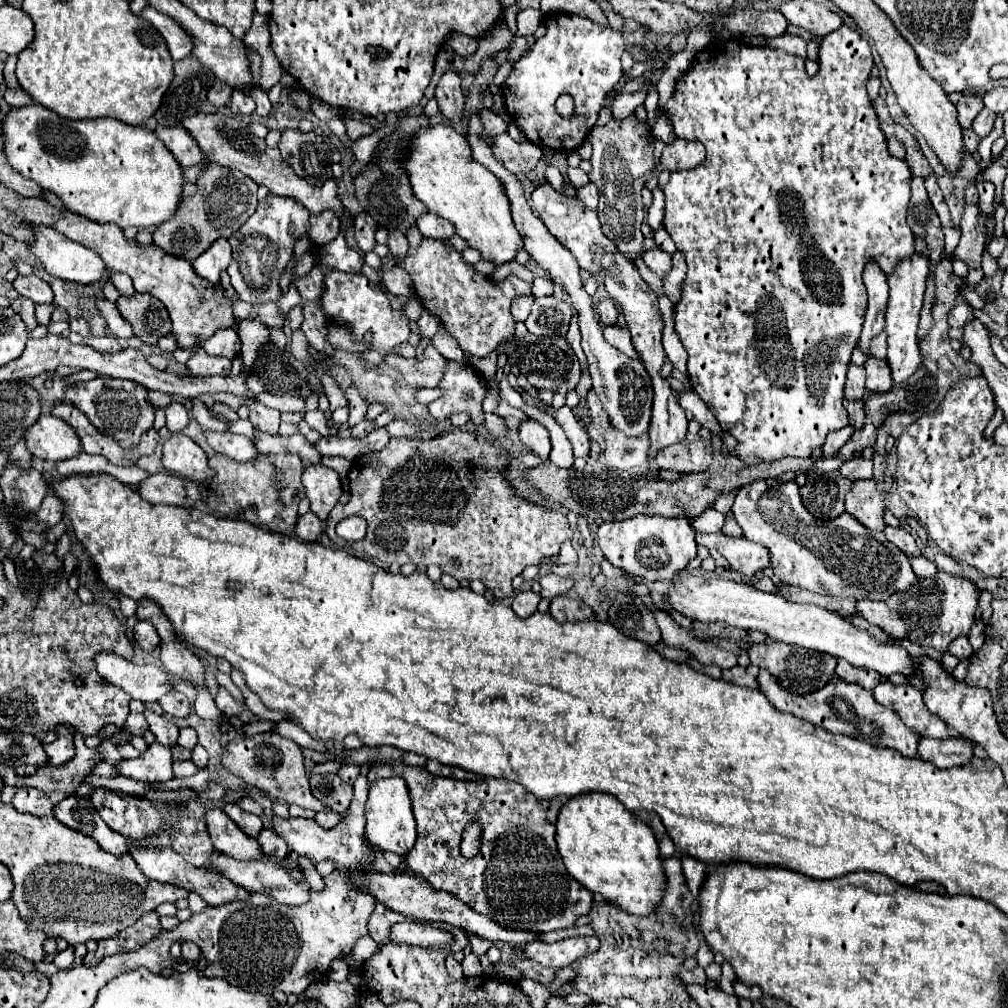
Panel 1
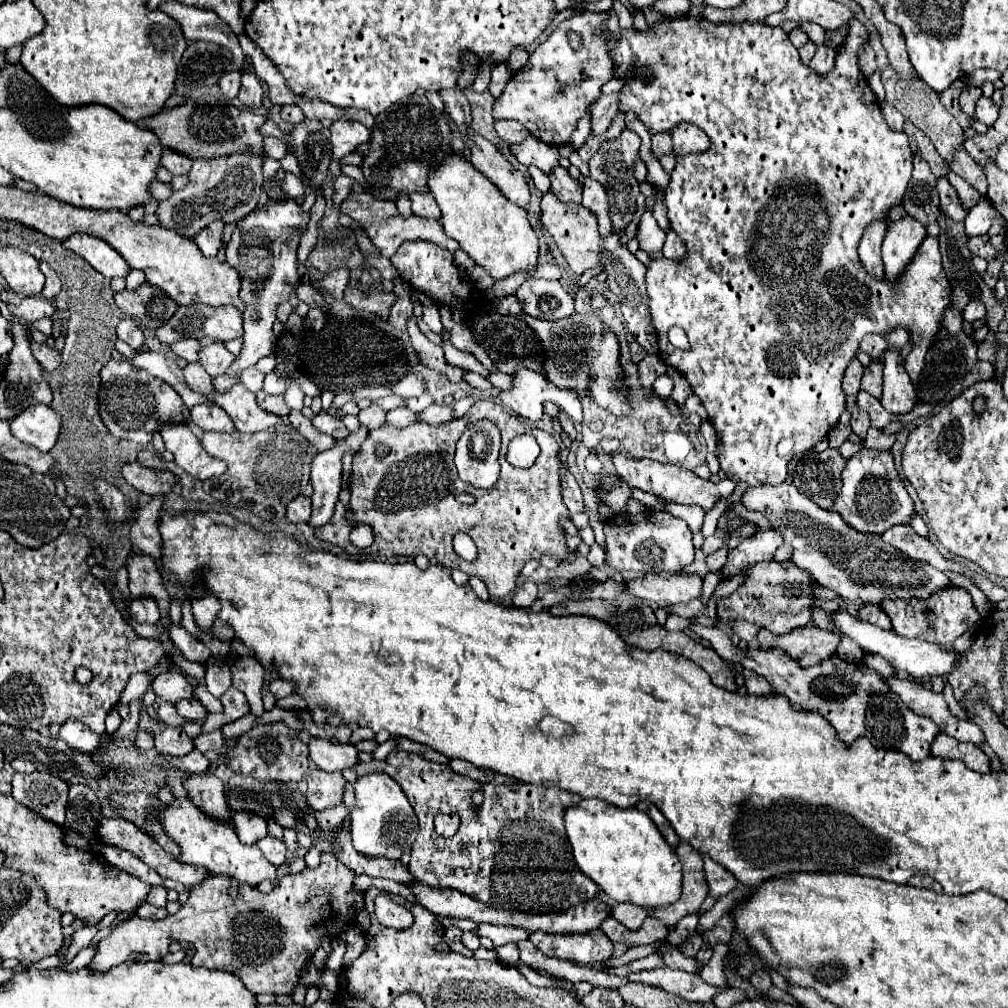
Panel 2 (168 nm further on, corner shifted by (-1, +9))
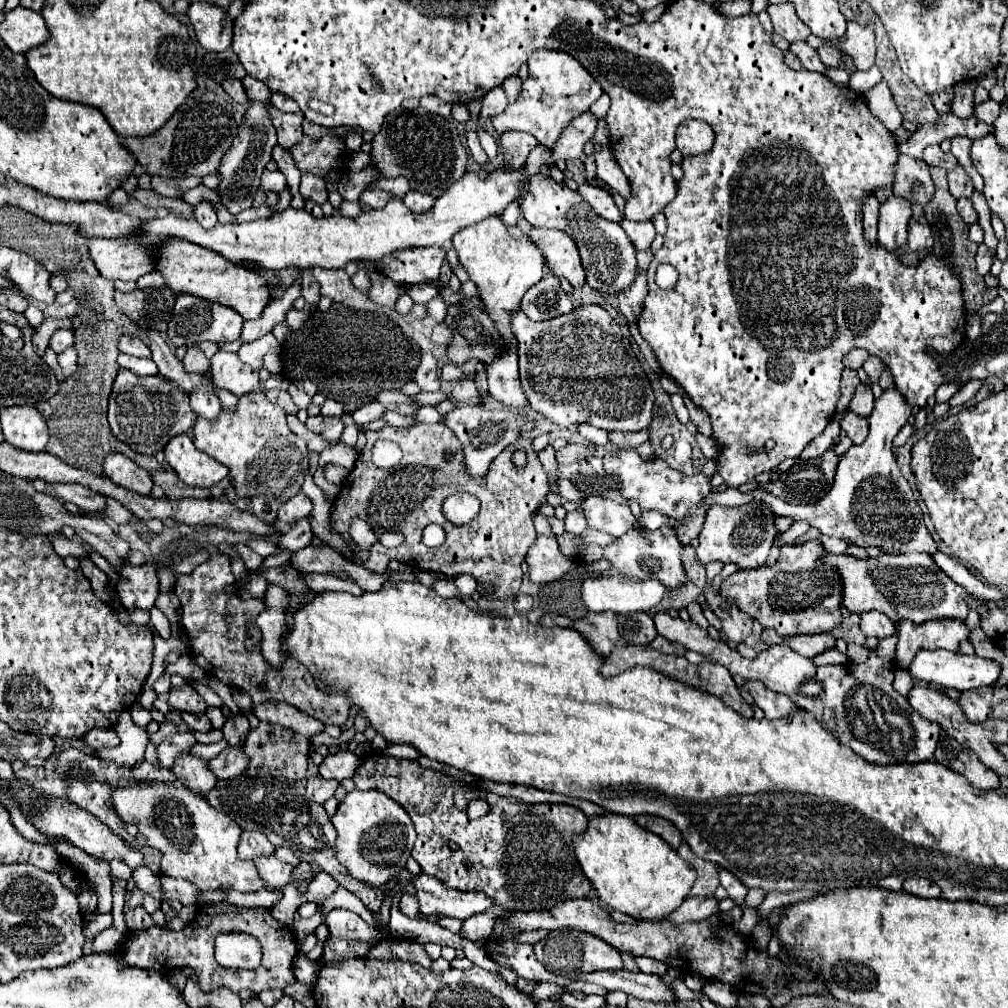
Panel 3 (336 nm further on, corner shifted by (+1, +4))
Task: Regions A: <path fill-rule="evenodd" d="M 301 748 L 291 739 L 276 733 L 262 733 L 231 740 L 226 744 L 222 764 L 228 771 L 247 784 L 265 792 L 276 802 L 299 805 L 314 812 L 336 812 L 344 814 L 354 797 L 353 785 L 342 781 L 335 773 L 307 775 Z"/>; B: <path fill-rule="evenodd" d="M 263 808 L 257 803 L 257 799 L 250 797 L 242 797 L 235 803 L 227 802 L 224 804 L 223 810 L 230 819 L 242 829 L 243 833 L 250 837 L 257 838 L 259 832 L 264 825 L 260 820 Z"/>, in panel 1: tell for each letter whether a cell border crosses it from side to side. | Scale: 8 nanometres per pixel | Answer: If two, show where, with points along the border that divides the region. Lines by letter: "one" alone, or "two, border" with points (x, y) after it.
A: two, border (309, 777), (308, 785), (311, 794), (331, 811)
B: two, border (234, 804), (247, 811), (259, 816)

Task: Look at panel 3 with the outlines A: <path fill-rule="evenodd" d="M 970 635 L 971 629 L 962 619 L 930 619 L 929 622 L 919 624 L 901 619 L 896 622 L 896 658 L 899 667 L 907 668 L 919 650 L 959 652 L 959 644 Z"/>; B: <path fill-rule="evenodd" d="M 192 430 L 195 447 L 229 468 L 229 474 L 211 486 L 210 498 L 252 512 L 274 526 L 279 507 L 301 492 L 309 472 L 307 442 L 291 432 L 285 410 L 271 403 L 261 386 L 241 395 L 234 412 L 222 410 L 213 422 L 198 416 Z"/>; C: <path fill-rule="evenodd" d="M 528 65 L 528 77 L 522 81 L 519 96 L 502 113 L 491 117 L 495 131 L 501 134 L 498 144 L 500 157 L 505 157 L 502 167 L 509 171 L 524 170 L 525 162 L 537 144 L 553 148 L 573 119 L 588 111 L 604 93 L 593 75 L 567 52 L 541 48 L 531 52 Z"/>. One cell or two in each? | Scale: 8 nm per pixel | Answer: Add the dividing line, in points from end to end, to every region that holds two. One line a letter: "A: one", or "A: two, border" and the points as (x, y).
A: one
B: one
C: two, border (501, 134), (505, 130), (520, 130), (528, 132), (538, 143)

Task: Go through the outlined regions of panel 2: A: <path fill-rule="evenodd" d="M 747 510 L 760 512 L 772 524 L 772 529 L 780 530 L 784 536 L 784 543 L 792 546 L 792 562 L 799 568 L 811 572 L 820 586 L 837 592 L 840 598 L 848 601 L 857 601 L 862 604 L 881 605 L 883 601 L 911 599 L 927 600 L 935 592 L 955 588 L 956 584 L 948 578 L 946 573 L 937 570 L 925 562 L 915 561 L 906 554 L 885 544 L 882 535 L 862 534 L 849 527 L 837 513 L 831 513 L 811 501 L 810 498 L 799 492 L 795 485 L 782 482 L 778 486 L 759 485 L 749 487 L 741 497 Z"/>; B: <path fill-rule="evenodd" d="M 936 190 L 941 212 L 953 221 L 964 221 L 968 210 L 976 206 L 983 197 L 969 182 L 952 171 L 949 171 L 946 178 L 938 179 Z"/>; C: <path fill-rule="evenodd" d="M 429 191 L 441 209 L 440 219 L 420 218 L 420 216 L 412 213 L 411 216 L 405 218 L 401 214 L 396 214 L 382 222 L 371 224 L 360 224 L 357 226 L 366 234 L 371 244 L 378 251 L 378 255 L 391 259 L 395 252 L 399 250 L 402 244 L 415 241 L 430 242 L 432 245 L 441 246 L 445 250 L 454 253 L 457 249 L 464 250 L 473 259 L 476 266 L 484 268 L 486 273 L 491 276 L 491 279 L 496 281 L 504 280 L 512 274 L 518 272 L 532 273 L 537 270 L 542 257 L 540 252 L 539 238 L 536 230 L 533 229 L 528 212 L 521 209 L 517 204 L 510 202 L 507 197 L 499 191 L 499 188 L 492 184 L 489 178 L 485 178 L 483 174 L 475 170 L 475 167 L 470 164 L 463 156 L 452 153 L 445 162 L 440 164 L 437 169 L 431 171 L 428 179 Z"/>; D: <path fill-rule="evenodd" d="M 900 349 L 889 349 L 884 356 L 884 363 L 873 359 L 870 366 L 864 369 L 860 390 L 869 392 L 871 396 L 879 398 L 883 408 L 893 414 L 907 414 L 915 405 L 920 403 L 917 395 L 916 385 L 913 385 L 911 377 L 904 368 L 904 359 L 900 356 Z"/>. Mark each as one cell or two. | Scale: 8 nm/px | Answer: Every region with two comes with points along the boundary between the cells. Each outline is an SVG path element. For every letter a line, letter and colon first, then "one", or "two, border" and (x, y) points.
A: one
B: two, border (946, 177), (948, 183), (955, 190), (961, 205), (967, 211)
C: two, border (440, 219), (443, 230), (460, 247)
D: two, border (884, 363), (881, 373), (882, 381), (879, 397)

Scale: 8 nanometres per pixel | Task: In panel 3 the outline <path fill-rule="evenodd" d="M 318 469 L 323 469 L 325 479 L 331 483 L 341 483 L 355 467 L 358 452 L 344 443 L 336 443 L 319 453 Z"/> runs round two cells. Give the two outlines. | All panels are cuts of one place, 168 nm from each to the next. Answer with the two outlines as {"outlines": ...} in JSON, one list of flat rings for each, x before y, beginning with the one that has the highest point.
{"outlines":[[[336,443,327,449,324,449,319,453,318,469,322,469,326,464,332,463,332,465,339,465,345,467,345,469,353,470,355,467,355,461,357,461,358,452,346,446,344,443]],[[332,463,326,464,322,469,322,473,325,475,325,479,331,483,336,484,344,481,346,476,349,476,350,473,349,469,345,469,345,467,336,464,332,465]]]}

